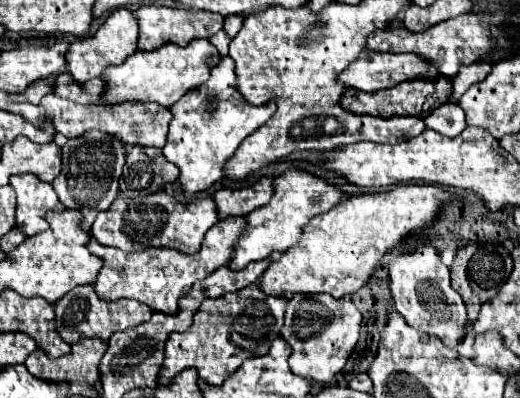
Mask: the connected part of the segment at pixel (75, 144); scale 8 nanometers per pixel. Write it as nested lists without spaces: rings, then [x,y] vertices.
[[[90,130],[80,138],[70,138],[62,146],[62,172],[58,174],[56,182],[52,182],[52,186],[66,208],[82,212],[80,228],[86,232],[90,232],[96,214],[108,210],[118,194],[118,178],[126,160],[124,146],[126,144],[122,144],[118,138],[112,138],[100,130]]]

